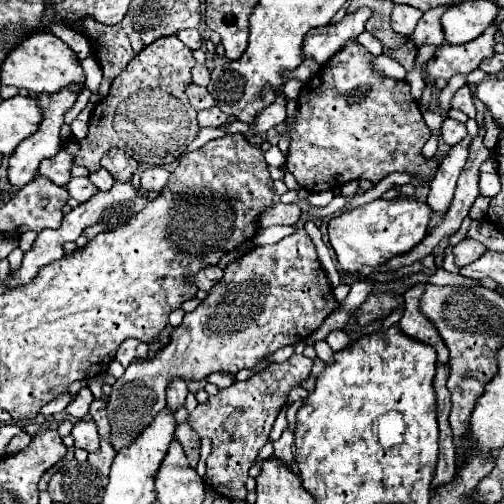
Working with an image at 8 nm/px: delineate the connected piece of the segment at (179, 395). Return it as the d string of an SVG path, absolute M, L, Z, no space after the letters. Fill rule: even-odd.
M172 380L166 388L166 396L168 396L168 406L172 410L178 410L184 406L184 400L186 400L186 394L188 394L188 388L186 388L186 382L184 380Z

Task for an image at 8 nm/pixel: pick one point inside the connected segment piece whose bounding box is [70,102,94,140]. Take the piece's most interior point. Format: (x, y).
(80, 126)

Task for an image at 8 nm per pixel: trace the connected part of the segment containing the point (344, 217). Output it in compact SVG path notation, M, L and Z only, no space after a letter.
M400 196L394 200L374 200L356 210L342 212L340 216L328 222L330 244L336 250L338 264L344 272L354 274L362 266L382 266L394 256L410 252L428 232L430 208L426 202L420 202L412 196Z

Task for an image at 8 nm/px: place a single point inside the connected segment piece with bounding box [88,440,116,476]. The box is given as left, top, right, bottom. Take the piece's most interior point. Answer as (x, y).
(102, 460)

